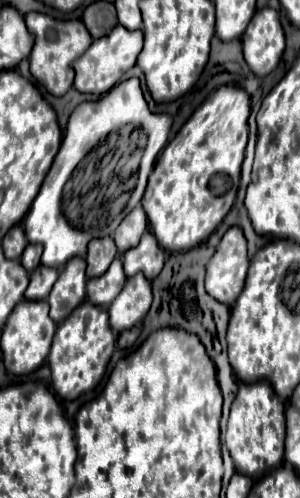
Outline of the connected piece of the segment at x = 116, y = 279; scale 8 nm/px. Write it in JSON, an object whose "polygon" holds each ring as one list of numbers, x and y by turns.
{"polygon":[[116,258,108,272,104,272,104,276,98,276,96,280,88,280,86,284,86,294,88,300,96,306,108,308,112,304,112,300,120,294,120,290,126,284,126,274,122,270,122,260]]}

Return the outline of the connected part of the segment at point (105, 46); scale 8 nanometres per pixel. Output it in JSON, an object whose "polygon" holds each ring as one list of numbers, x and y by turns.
{"polygon":[[118,24,110,34,94,40,92,46,78,60,72,62,72,68,76,72,74,88,84,94,106,94,114,84,118,84,122,74,136,64,140,50,142,50,142,32,140,30,130,32]]}

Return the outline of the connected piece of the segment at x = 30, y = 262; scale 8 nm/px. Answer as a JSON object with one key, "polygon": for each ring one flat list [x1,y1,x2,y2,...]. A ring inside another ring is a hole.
{"polygon":[[28,244,28,248,24,250,20,262,22,262,22,266,24,266,28,272,32,272,34,268,40,266,40,256,42,256,40,244]]}

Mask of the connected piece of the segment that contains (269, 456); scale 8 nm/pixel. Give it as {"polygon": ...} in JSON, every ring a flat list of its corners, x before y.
{"polygon":[[268,382,240,384,240,392,236,394,236,400,232,404,226,430,226,446,234,460,236,472,250,478,260,478,266,474,266,470,282,464,284,436,284,404,276,396,276,392,272,392,272,386]]}

